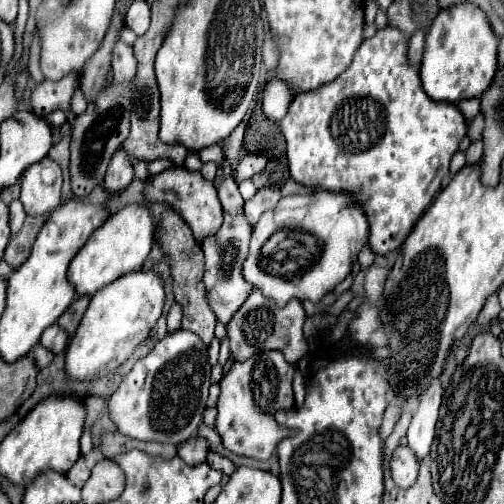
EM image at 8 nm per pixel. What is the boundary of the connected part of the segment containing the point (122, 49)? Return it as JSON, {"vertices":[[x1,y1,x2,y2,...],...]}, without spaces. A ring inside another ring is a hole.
{"vertices":[[117,41,112,53,111,83,127,83,131,81,135,77,135,67,137,67,137,61,135,61,135,55,133,55,133,47]]}

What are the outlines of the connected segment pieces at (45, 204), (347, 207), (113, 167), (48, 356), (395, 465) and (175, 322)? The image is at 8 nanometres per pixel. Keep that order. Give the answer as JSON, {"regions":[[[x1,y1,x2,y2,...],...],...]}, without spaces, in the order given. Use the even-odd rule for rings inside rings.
{"regions":[[[45,157,29,165,21,179,21,203,27,215,45,215,59,205,61,195,61,167,57,161]],[[317,189,309,195,291,195,291,197,283,197,279,207,273,211,267,211,265,215,261,215,259,223,253,227,253,237,249,243,249,253,243,261,243,277,245,281,249,281,253,287,257,287,267,299,273,299,279,307,285,307,285,303,289,303,289,299,297,297,297,299,309,299,319,303,327,293,331,293,335,289,335,285,339,285,349,273,351,267,357,259,357,253,367,245,367,233,369,233,369,221,367,215,363,211,363,205,357,203,357,199,349,193,333,193,333,191,325,191,325,189],[305,207,305,215,303,219,297,217,297,209],[283,223,299,223,297,227,311,233,315,239,321,241,321,255,317,261,305,261,307,267,303,267,303,273,299,275,271,275,265,273,259,267,259,253,263,243,277,233,279,229,283,229]],[[119,149,111,159,103,187,107,189,109,195,119,195,121,191,125,191,129,187,131,181,133,181,133,167,129,163,127,153,123,149]],[[37,345,37,347,35,347,35,363,37,363,37,367,43,369,43,367,47,367,51,361,53,361,53,353,51,353,51,351,45,351,45,347]],[[397,447,393,451,389,469,391,469,391,477,393,477,395,485,401,489,407,489,417,479,419,463,417,463,417,457,413,455,413,451,409,447]],[[177,303,171,305,169,313,167,313,167,331,177,331,181,325,181,307]]]}

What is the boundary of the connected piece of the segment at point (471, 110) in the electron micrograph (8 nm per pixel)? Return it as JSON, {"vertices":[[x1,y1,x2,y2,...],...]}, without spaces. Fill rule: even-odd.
{"vertices":[[463,99,457,103,457,107,465,115,465,119,473,119,479,113,479,99]]}

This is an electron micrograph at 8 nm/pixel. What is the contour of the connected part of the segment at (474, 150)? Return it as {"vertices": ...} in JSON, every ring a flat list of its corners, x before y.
{"vertices":[[475,141,469,145,469,149,465,151,467,155,467,165,477,165,481,161,481,155,483,155,483,143,481,141]]}

